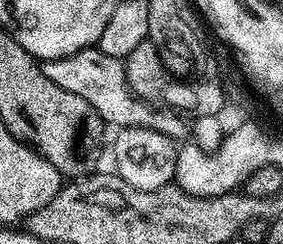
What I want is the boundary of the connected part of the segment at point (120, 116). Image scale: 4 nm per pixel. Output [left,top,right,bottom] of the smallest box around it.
[43,48,184,140]

